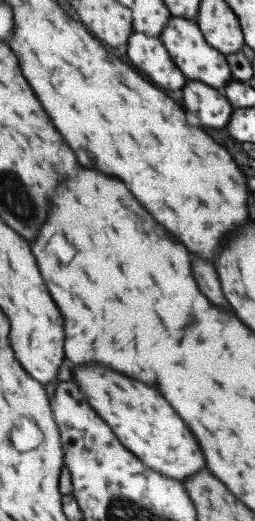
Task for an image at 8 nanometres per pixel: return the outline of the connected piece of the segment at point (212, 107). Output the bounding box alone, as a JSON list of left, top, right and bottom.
[183,81,233,127]

